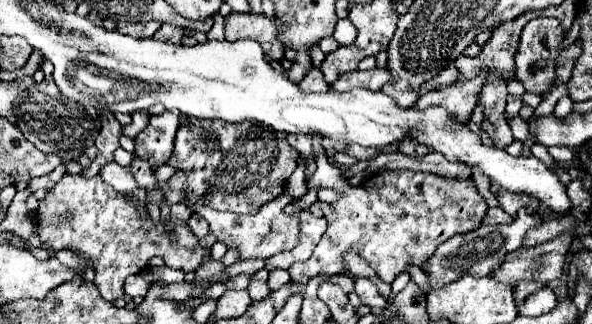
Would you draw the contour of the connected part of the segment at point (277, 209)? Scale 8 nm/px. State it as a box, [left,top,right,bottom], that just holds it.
[192,192,300,258]

